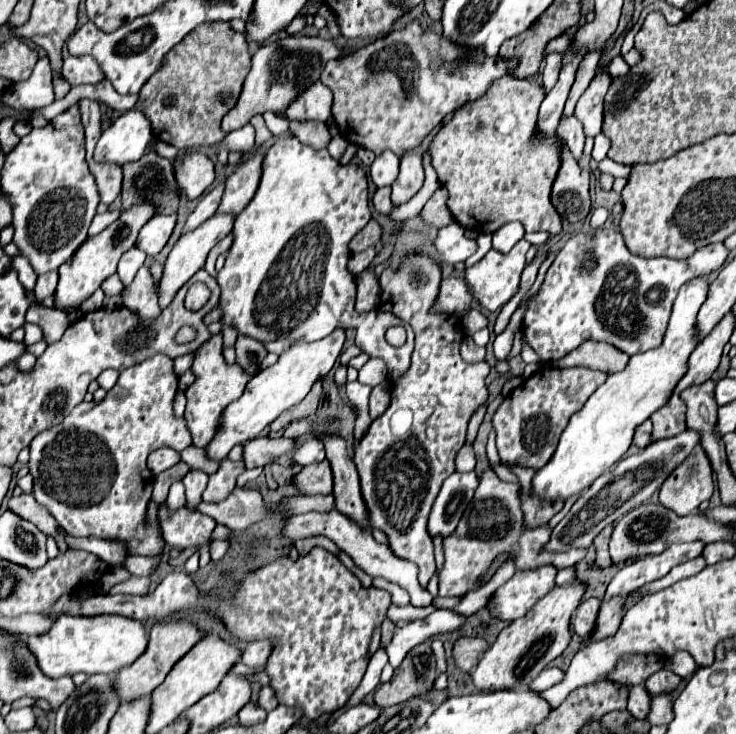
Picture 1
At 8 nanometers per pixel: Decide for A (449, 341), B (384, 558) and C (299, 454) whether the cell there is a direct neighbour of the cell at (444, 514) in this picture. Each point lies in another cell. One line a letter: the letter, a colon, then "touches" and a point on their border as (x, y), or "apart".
A: touches (433, 502)
B: apart
C: apart

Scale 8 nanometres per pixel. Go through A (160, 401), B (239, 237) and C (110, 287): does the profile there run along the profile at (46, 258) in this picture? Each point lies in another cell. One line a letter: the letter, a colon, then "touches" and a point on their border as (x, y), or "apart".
A: apart
B: apart
C: apart

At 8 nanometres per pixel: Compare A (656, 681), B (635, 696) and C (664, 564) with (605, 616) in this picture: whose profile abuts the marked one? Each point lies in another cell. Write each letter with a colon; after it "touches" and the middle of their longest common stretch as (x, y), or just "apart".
A: apart
B: apart
C: touches (615, 596)

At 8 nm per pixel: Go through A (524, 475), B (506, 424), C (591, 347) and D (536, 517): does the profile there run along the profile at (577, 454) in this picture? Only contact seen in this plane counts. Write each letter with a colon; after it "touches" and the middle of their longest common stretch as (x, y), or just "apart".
A: touches (532, 481)
B: touches (568, 421)
C: touches (622, 369)
D: touches (553, 499)

